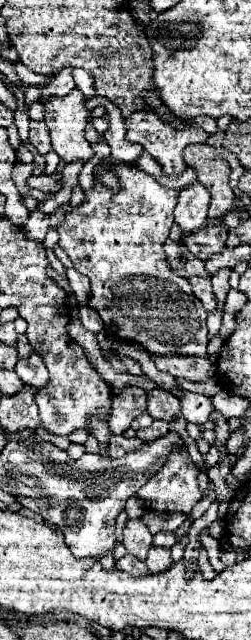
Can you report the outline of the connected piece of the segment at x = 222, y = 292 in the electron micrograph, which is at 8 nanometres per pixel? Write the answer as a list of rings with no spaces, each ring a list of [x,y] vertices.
[[[219,269],[217,275],[211,277],[213,291],[215,291],[215,295],[217,295],[219,305],[225,303],[225,295],[227,295],[227,291],[231,289],[231,285],[229,285],[229,275],[231,275],[231,271],[233,271],[233,269]]]

